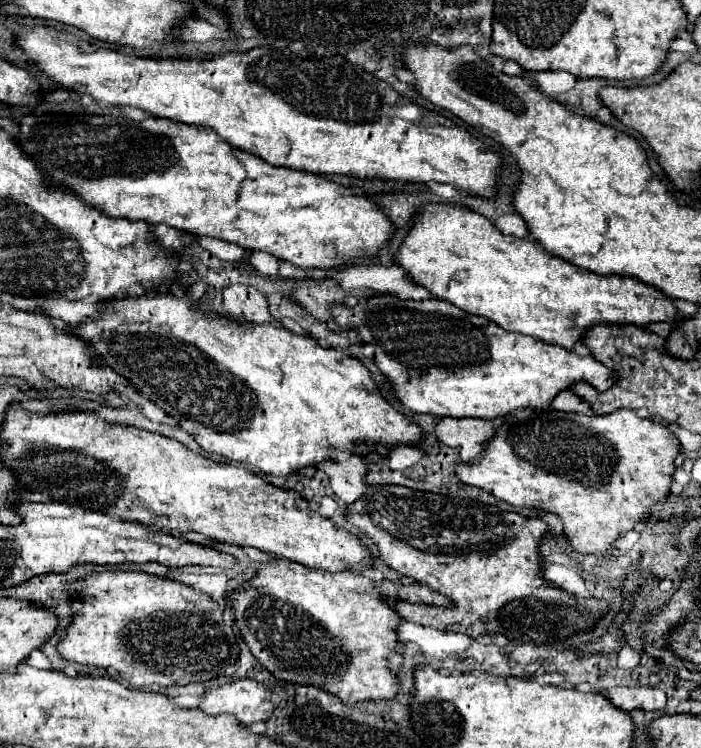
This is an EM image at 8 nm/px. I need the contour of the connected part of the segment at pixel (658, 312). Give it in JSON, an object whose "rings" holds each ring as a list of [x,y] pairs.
{"rings":[[[427,204],[423,214],[415,218],[409,236],[399,248],[397,264],[405,268],[419,286],[427,288],[439,300],[447,300],[469,314],[485,316],[503,330],[541,338],[547,344],[557,344],[567,350],[573,350],[573,346],[583,340],[585,332],[597,324],[649,326],[653,322],[677,324],[681,320],[681,312],[673,304],[673,298],[665,296],[651,284],[645,284],[639,278],[625,278],[617,274],[593,274],[585,268],[569,264],[559,256],[553,256],[527,238],[501,234],[491,220],[463,206]]]}

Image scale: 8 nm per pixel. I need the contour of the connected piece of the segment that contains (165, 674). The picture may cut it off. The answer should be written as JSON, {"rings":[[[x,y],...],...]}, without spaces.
{"rings":[[[101,572],[101,574],[93,574],[87,576],[83,580],[77,580],[71,584],[71,588],[77,594],[77,600],[83,602],[83,610],[79,610],[73,616],[71,626],[67,628],[67,636],[63,636],[63,640],[59,642],[57,650],[65,660],[71,662],[79,662],[79,664],[91,664],[91,666],[99,666],[99,668],[115,668],[117,674],[129,682],[133,688],[143,688],[143,686],[175,686],[175,684],[193,684],[193,682],[207,682],[213,680],[215,676],[221,676],[225,672],[225,668],[229,664],[235,664],[239,660],[239,646],[237,646],[237,638],[235,632],[231,628],[227,628],[223,612],[225,608],[221,608],[221,604],[217,604],[209,594],[199,592],[183,582],[177,580],[169,580],[169,578],[161,578],[161,576],[151,576],[145,572]]]}

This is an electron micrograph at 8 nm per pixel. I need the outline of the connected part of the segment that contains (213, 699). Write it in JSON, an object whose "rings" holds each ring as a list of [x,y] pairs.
{"rings":[[[245,678],[209,690],[203,696],[199,710],[203,710],[209,716],[227,712],[239,718],[241,724],[249,726],[255,722],[269,720],[269,716],[275,710],[275,704],[273,704],[273,694],[265,684]]]}

